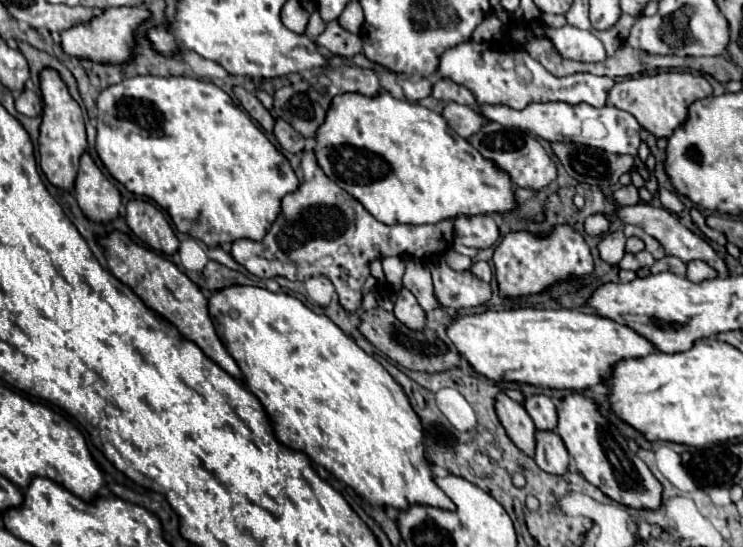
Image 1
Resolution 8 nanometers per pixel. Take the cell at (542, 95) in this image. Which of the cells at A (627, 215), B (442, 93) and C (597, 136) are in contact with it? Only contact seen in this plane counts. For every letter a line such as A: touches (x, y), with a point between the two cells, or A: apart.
A: apart
B: touches (460, 85)
C: touches (543, 103)

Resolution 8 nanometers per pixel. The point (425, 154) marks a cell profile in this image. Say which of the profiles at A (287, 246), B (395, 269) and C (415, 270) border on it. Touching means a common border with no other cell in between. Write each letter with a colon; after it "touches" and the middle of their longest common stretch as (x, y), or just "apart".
A: touches (360, 202)
B: apart
C: apart

